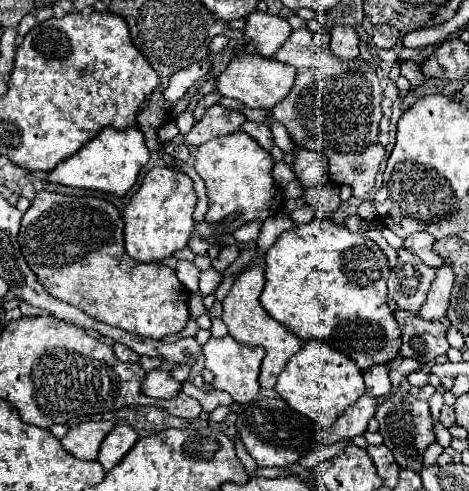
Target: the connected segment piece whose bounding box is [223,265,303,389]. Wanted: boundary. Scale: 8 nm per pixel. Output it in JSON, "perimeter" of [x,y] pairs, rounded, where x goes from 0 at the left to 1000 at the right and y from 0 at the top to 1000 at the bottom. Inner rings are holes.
{"perimeter":[[[561,540],[527,544],[501,572],[493,597],[475,609],[475,654],[488,670],[488,682],[522,703],[557,703],[565,711],[565,735],[557,739],[552,760],[552,784],[561,792],[582,792],[595,760],[603,756],[608,739],[620,723],[629,723],[642,711],[642,690],[620,678],[612,666],[603,666],[595,654],[586,654],[552,617],[552,601],[561,593],[565,564],[561,564]]]}

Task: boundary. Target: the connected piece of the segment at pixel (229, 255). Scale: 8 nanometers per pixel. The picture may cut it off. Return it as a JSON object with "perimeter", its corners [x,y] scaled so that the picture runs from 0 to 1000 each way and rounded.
{"perimeter":[[[505,499],[475,503],[475,507],[467,511],[467,523],[454,532],[454,544],[458,544],[463,552],[480,552],[505,523],[510,523],[510,503],[505,503]]]}

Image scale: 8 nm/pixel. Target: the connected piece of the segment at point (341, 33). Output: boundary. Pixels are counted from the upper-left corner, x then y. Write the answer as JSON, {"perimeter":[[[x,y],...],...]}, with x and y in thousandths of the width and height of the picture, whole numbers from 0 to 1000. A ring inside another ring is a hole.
{"perimeter":[[[719,51],[706,59],[706,104],[744,124],[765,112],[765,75],[748,51]]]}

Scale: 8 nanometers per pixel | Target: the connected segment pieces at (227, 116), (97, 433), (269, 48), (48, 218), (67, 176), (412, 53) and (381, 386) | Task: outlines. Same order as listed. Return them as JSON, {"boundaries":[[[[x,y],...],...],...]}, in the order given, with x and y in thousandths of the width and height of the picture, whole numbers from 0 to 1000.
{"boundaries":[[[[463,210],[437,226],[437,234],[424,251],[412,255],[412,263],[394,275],[394,287],[407,299],[424,299],[429,291],[437,291],[454,279],[510,267],[518,246],[522,246],[522,234],[514,226],[497,226],[497,222],[484,222]]],[[[186,857],[147,874],[147,882],[130,894],[130,906],[143,923],[177,939],[203,939],[207,919],[224,886],[241,874],[241,857]]],[[[544,22],[527,35],[522,88],[561,116],[582,116],[620,71],[620,51],[603,35]]],[[[87,389],[49,438],[41,495],[66,552],[79,560],[100,597],[177,629],[194,646],[318,690],[382,682],[394,670],[403,650],[399,593],[365,544],[348,536],[292,536],[288,527],[271,527],[262,503],[262,450],[232,409],[211,401],[147,401]]],[[[224,259],[181,299],[173,299],[164,316],[151,316],[147,324],[139,324],[139,332],[126,332],[96,365],[122,377],[198,385],[198,389],[220,389],[220,393],[262,401],[288,377],[292,356],[313,328],[318,328],[318,308],[292,259],[275,259],[267,267]]],[[[851,79],[846,88],[851,88],[851,94],[855,94],[857,102],[853,106],[853,124],[842,128],[857,128],[874,122],[896,130],[902,120],[910,118],[910,114],[902,112],[891,100],[872,100],[859,96],[855,79]]],[[[795,743],[795,747],[778,752],[774,768],[778,768],[783,800],[804,804],[804,809],[821,809],[834,796],[834,780],[829,780],[825,760],[829,760],[825,743]]]]}

